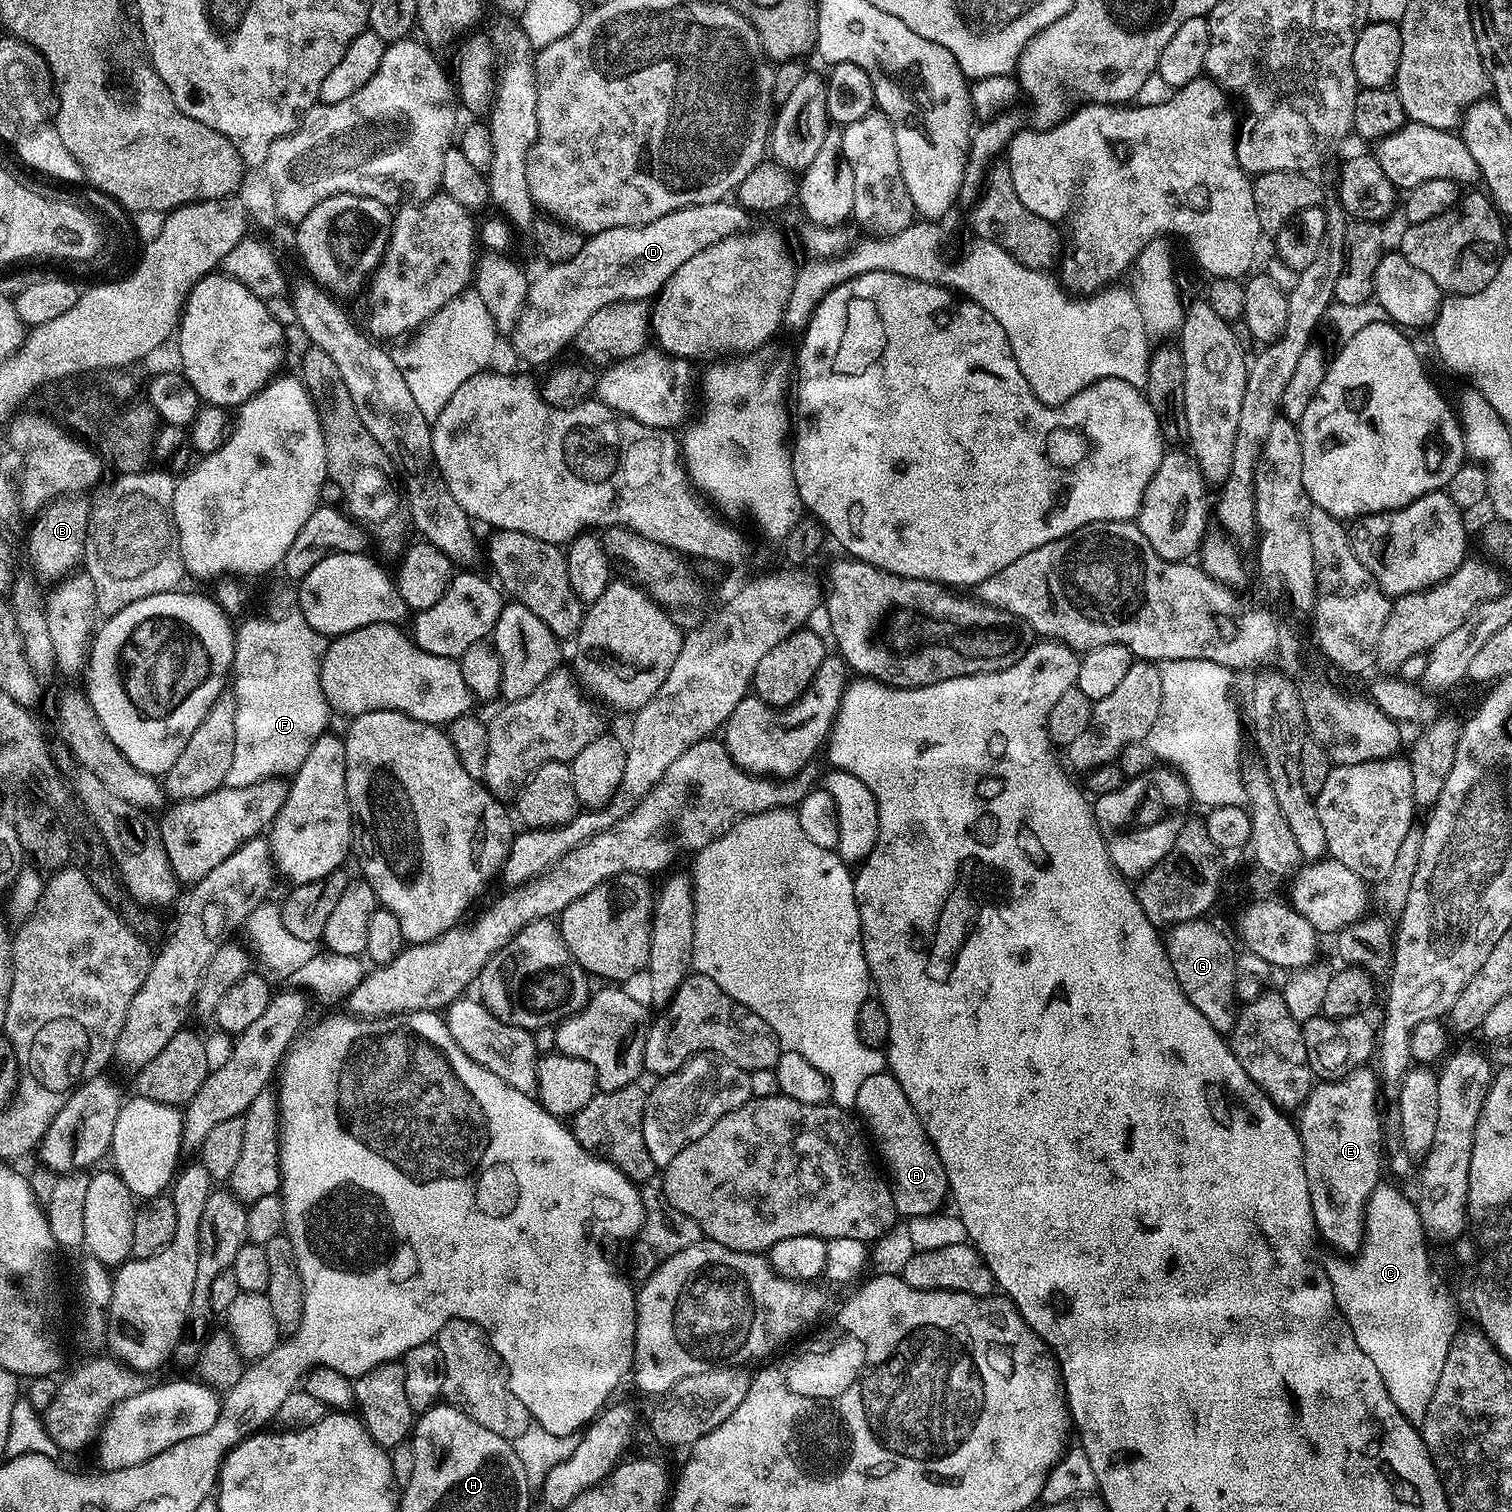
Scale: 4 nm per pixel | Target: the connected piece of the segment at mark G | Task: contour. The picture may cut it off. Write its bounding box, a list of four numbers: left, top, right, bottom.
[1166,918,1237,1034]

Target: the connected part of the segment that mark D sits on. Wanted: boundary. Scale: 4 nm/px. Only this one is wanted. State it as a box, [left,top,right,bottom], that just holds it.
[510,199,746,364]

